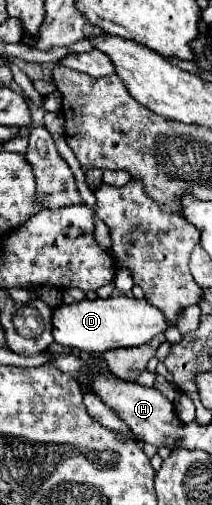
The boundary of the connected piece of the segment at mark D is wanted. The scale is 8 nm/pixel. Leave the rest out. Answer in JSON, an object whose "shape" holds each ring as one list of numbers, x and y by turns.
{"shape":[[128,295,80,301,72,305,60,305,52,315,52,335,54,341,64,347,76,347,86,353,104,353,118,347,138,347,148,343,154,335,164,333,170,323,158,307,150,305,146,299,136,299]]}

